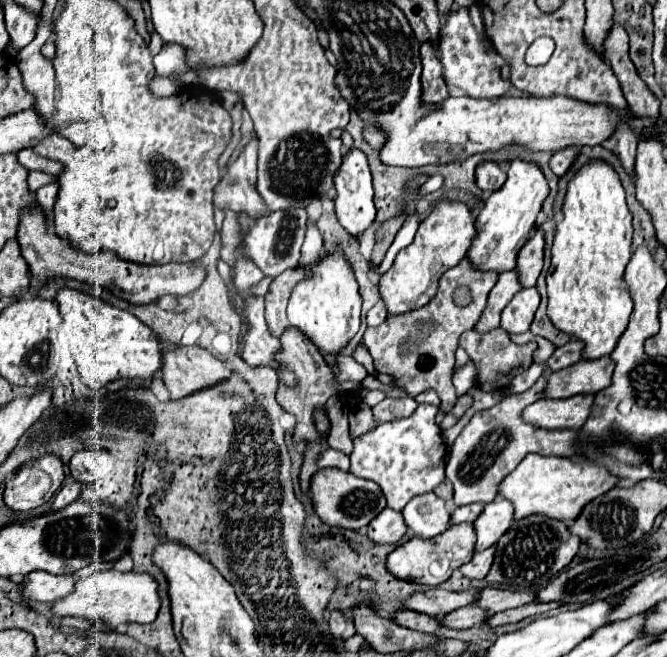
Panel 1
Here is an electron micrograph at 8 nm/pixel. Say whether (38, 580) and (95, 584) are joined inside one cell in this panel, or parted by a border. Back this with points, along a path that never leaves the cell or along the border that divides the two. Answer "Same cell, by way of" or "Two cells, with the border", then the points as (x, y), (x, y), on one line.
Two cells, with the border (52, 604), (54, 601), (68, 595), (68, 593), (73, 593), (74, 585), (79, 580), (88, 578), (96, 571), (108, 570), (111, 567)

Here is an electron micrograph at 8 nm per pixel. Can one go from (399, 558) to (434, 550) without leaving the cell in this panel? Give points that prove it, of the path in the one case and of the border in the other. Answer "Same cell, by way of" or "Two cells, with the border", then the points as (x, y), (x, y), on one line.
Same cell, by way of (416, 551)

